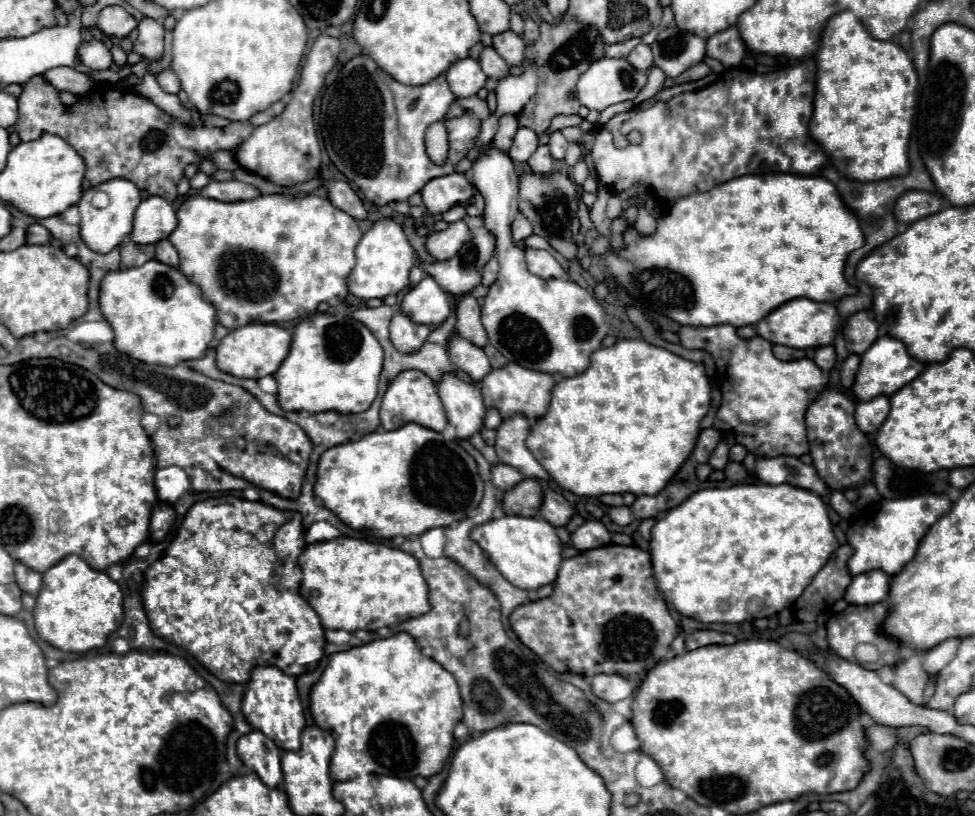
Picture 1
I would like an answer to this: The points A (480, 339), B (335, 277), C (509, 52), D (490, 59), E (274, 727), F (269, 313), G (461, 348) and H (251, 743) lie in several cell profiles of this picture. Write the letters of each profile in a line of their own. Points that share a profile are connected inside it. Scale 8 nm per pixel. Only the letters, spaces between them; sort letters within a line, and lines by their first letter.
A
B F
C
D
E
G
H

